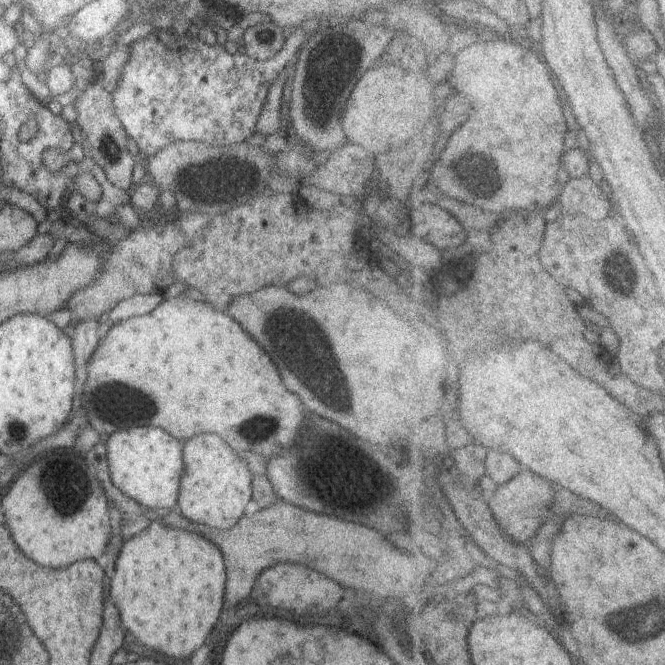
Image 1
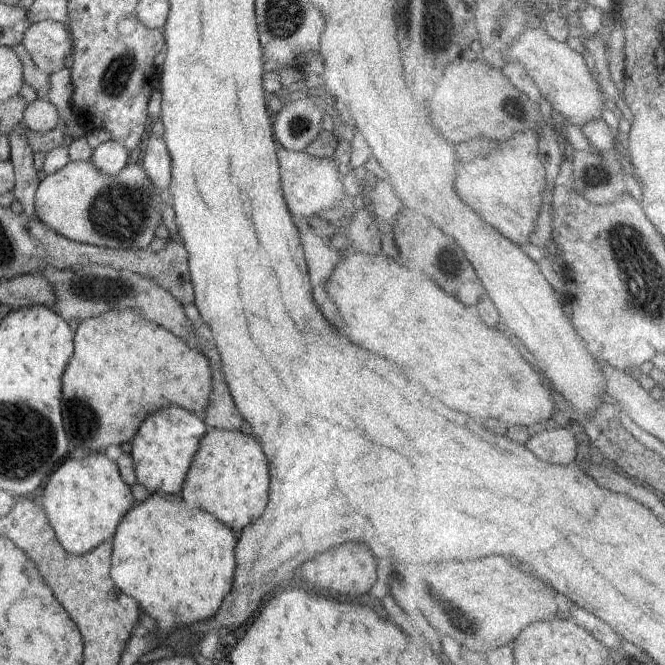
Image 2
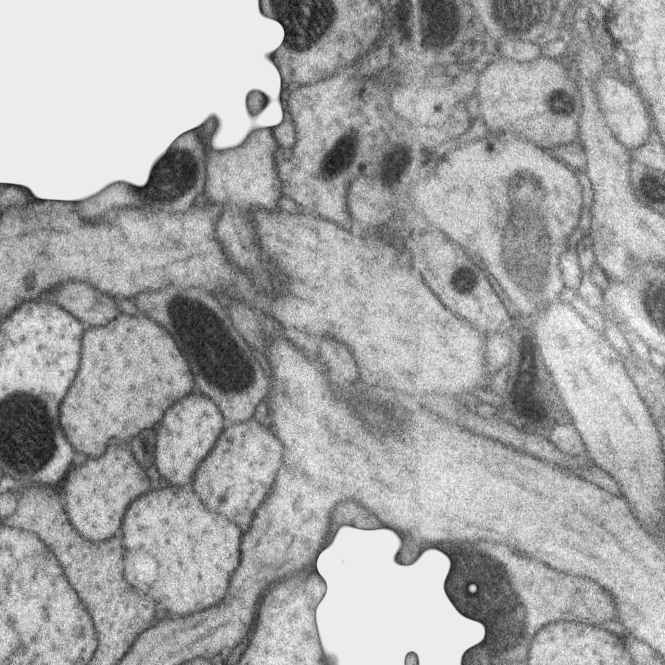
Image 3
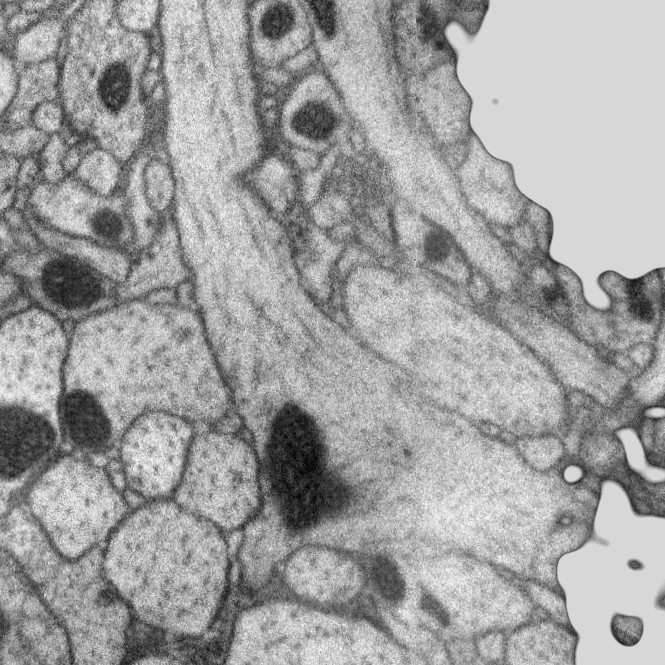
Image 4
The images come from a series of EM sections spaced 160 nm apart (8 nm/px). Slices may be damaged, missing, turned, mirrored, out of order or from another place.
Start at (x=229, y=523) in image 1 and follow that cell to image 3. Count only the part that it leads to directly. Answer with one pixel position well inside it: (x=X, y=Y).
(x=237, y=474)

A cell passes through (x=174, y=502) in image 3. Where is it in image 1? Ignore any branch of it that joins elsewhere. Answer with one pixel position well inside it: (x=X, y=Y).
(x=169, y=585)

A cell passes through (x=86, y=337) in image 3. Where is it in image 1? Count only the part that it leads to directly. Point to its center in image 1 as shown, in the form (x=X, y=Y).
(x=186, y=368)

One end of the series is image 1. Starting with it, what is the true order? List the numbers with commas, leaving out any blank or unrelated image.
1, 4, 2, 3

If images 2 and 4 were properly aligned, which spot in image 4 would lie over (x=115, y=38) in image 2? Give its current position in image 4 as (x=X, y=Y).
(x=115, y=38)

